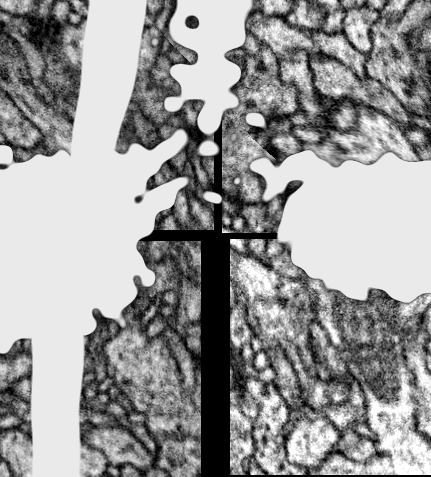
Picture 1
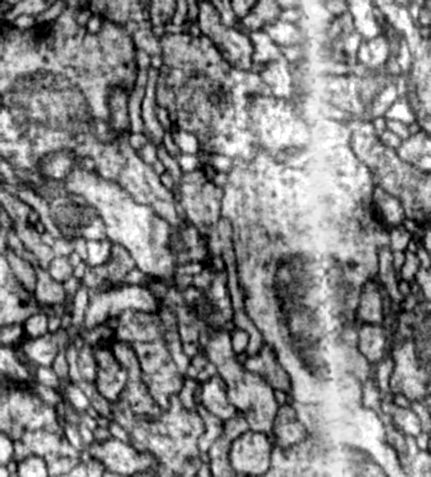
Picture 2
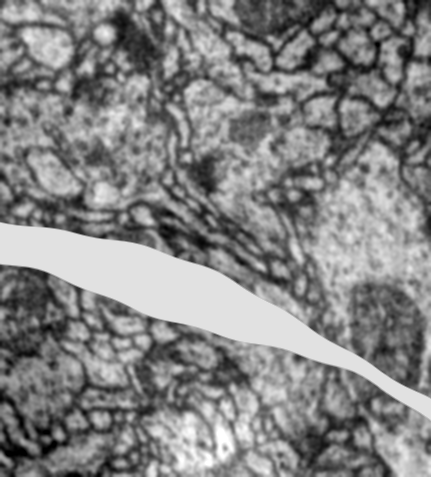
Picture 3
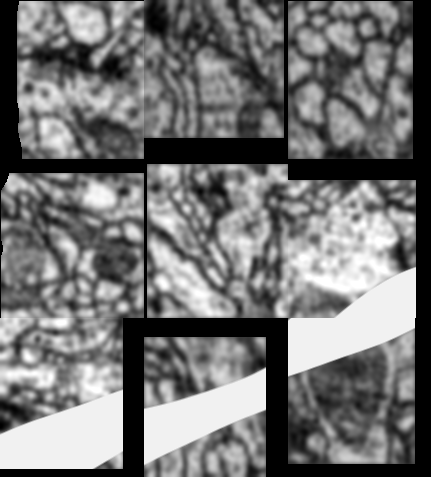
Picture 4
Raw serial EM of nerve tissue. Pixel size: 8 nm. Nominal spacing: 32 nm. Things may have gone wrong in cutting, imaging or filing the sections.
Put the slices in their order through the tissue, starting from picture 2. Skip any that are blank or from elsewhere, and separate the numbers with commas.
2, 4, 3, 1

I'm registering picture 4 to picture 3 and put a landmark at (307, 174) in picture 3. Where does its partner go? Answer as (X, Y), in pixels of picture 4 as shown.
(299, 202)

